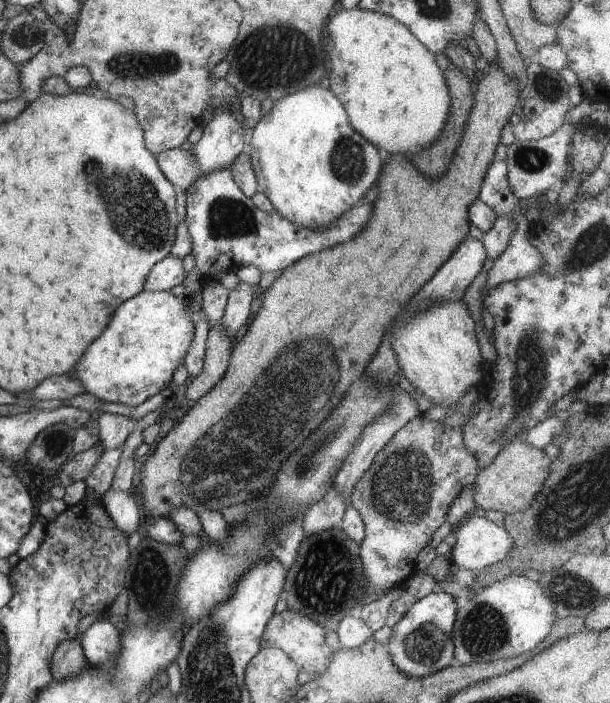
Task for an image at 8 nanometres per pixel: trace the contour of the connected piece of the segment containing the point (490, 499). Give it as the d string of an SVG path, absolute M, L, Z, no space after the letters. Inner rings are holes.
M515 440L505 444L499 454L481 470L473 479L473 500L478 507L478 513L486 510L498 510L503 514L521 512L531 504L533 496L539 492L541 484L549 474L551 460L543 449L529 446L526 442Z

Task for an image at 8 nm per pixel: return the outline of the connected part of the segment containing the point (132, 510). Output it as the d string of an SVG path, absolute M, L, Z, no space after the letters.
M107 489L100 498L105 512L113 520L113 524L125 534L135 532L139 526L139 508L127 491L115 491Z

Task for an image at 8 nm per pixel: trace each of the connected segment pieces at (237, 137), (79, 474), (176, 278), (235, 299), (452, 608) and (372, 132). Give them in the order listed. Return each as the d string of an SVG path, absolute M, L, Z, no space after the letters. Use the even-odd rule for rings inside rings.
M231 111L218 112L202 129L201 138L189 149L199 176L228 168L243 147L244 130Z
M94 446L85 449L83 452L75 453L71 460L67 460L55 471L55 476L60 485L66 487L77 480L84 480L85 476L95 468L99 456L104 450L96 450Z
M168 254L149 269L149 274L143 282L143 290L169 291L180 284L185 276L182 259Z
M241 281L238 282L233 290L229 291L223 316L219 319L221 328L225 330L227 336L235 338L237 330L249 318L249 312L251 312L249 306L251 306L251 300L257 294L256 292L257 285L250 286Z
M432 590L409 606L407 612L391 627L389 640L384 646L393 666L411 678L425 678L449 666L454 651L451 629L458 607L459 601L443 590Z
M337 7L331 14L324 32L329 62L329 90L337 96L347 113L349 124L374 147L385 152L407 152L409 148L423 148L439 136L445 116L449 112L449 90L444 73L437 67L434 54L419 42L408 28L390 16L355 8Z

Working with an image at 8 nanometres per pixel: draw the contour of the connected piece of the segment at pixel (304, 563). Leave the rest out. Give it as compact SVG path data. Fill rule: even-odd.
M337 526L302 538L295 562L286 570L282 594L288 611L313 620L327 631L335 631L339 621L352 614L356 605L364 602L363 584L365 578L359 560L359 543L351 540ZM353 598L357 600L353 602ZM349 606L353 608L353 612L345 612L345 608Z

